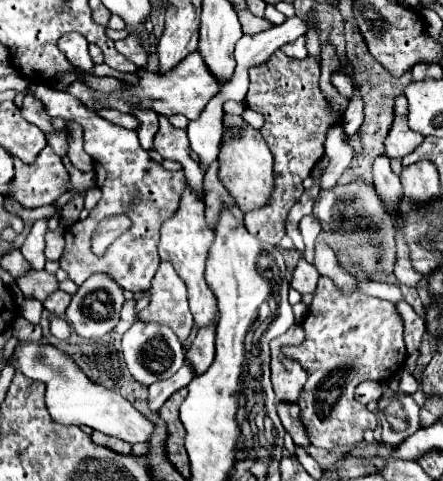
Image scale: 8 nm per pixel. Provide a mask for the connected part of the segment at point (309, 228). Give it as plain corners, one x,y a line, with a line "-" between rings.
307,215
299,223
299,231
301,231
301,237
305,241
305,249
307,249
307,247
313,247
315,245
317,235
321,233
321,225
319,225
319,221
313,215

